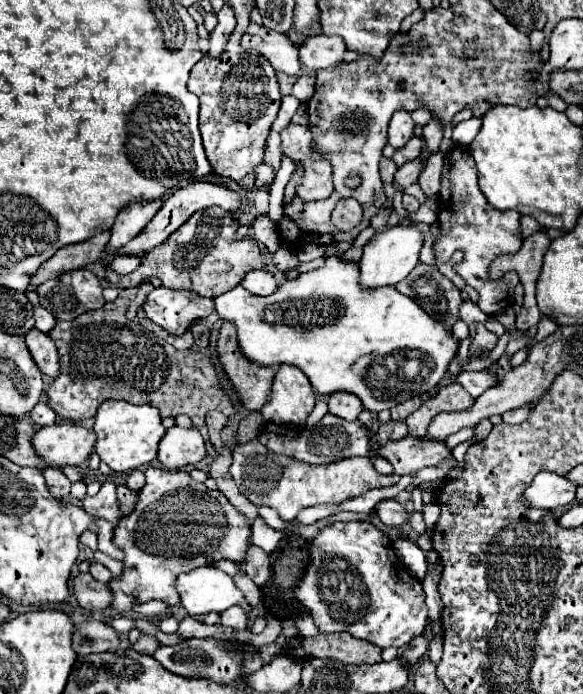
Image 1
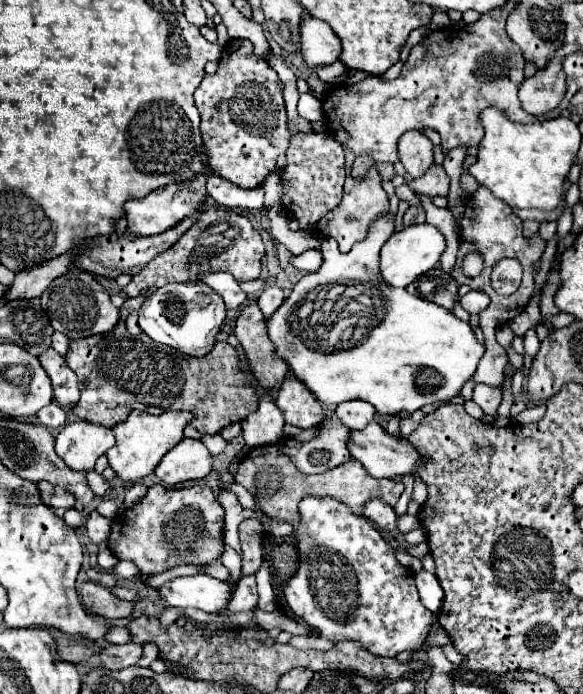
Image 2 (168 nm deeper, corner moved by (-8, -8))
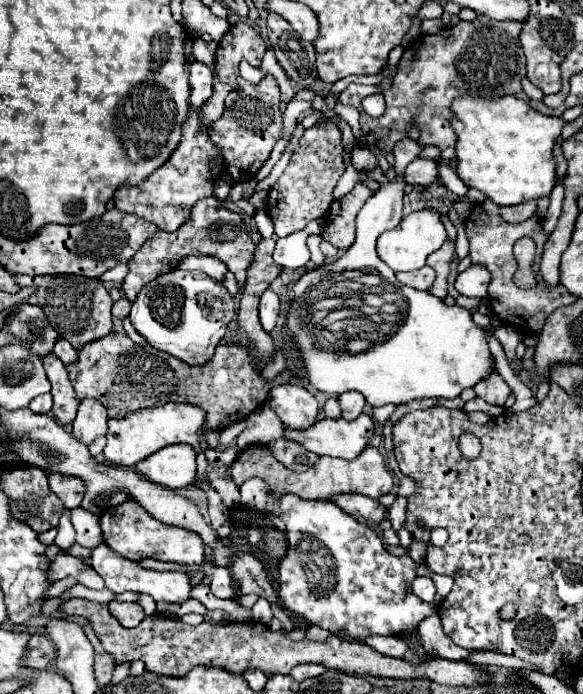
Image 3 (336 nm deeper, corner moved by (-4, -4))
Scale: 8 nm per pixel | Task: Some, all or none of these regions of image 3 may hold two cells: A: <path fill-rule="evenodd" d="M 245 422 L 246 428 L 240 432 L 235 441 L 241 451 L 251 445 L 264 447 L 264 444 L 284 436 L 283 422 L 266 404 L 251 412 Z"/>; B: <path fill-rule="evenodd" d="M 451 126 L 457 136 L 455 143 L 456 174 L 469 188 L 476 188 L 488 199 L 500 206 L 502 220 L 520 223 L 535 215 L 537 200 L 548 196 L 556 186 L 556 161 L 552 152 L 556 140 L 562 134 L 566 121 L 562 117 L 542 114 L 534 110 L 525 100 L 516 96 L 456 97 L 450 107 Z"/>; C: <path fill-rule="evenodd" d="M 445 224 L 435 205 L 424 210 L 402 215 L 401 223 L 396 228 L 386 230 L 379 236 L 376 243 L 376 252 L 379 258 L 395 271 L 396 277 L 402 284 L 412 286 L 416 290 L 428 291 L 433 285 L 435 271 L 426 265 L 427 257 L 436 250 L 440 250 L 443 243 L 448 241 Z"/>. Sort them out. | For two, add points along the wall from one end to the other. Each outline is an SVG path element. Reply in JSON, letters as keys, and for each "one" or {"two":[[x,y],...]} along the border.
{"A":"one","B":{"two":[[536,201],[530,199],[521,203],[500,207]]},"C":{"two":[[426,265],[408,271],[399,270],[396,273]]}}

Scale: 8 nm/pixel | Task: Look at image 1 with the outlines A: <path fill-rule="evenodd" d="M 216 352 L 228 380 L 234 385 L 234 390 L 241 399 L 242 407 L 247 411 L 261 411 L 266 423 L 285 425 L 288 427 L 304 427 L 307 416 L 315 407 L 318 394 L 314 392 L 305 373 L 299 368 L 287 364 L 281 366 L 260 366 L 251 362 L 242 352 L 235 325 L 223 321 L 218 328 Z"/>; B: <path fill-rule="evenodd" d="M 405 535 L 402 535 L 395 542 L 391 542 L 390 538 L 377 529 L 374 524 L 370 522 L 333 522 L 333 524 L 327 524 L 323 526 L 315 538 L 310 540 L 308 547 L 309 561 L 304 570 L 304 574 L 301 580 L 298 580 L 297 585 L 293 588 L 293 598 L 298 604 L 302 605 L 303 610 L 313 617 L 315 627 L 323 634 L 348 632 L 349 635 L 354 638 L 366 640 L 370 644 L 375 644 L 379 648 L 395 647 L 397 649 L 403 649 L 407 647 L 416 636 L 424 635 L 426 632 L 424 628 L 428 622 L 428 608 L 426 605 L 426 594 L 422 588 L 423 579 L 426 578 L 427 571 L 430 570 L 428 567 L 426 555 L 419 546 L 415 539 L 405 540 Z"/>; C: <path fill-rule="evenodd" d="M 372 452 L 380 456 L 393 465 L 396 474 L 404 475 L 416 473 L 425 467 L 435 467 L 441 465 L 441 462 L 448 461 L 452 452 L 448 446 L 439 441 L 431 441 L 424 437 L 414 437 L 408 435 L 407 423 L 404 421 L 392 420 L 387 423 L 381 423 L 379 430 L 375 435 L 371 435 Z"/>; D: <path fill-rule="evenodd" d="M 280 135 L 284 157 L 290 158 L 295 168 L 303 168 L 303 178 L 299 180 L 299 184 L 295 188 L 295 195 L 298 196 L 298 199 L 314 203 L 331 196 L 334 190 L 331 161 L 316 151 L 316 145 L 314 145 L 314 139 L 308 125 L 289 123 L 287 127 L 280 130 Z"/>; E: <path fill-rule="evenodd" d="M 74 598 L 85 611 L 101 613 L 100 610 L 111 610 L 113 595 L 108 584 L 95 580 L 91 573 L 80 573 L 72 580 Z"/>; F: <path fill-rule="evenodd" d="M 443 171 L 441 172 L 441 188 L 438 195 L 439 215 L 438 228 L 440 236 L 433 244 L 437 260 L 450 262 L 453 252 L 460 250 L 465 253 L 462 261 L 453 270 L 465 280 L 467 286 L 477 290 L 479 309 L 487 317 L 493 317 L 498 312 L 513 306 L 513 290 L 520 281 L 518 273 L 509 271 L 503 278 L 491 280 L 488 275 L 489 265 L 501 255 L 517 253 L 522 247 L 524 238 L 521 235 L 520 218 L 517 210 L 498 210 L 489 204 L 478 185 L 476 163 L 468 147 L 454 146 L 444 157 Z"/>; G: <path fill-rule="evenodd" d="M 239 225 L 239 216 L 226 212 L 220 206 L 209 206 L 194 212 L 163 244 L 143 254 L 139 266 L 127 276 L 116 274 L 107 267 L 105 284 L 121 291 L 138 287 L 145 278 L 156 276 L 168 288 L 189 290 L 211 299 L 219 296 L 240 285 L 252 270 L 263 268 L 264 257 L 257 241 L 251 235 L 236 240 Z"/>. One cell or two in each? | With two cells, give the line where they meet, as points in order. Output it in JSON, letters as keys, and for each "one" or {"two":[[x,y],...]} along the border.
{"A":{"two":[[278,367],[272,380],[268,397],[260,408],[261,410]]},"B":{"two":[[392,542],[392,548],[400,562],[421,583]]},"C":{"two":[[408,435],[401,439],[386,441],[373,448]]},"D":"one","E":"one","F":"one","G":"one"}

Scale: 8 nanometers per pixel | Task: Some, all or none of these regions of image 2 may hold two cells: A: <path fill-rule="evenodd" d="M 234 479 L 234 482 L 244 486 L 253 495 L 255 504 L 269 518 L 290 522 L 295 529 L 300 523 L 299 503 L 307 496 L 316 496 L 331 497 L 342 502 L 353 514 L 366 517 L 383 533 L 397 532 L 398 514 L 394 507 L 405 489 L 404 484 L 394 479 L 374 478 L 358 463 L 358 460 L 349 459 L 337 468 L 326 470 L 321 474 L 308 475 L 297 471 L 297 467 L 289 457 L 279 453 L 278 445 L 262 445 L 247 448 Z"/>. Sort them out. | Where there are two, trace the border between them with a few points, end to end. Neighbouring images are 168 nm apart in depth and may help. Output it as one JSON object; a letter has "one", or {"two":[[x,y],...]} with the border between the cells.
{"A":{"two":[[393,507],[381,499],[373,498],[364,506],[363,515]]}}

